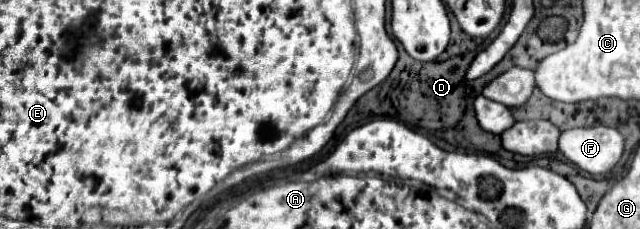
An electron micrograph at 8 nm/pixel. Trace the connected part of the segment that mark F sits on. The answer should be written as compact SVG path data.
M610 126L570 128L558 136L558 152L562 152L580 170L602 176L608 174L624 152L624 138Z

